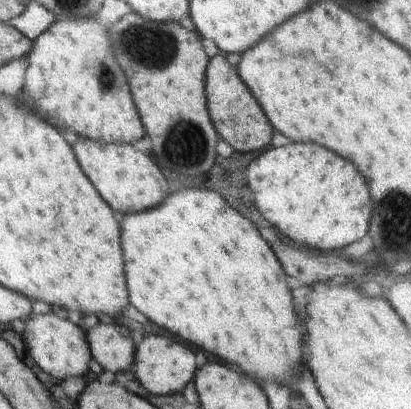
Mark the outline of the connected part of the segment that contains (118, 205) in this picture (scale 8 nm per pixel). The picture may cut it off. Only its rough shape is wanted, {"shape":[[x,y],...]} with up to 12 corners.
{"shape":[[77,137],[85,176],[117,212],[169,194],[151,154]]}

